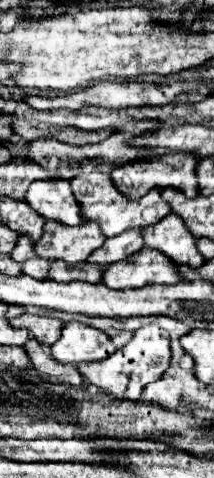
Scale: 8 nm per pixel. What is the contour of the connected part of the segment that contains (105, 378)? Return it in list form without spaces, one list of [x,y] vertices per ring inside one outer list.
[[[147,325],[135,331],[135,337],[121,349],[113,353],[113,357],[107,357],[105,361],[93,361],[93,363],[81,363],[77,365],[79,373],[93,385],[99,385],[105,393],[117,397],[117,399],[131,399],[137,401],[141,395],[141,389],[153,381],[157,381],[171,365],[171,345],[169,337],[157,327]]]

